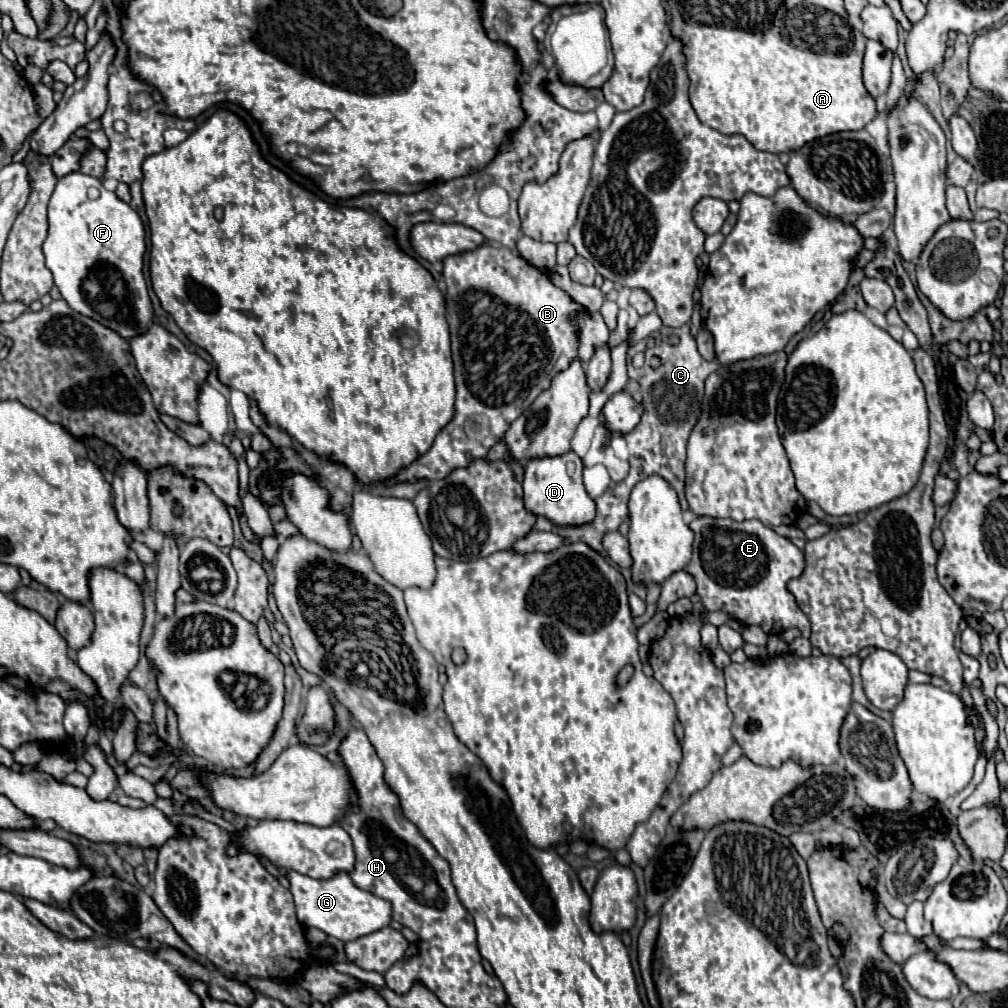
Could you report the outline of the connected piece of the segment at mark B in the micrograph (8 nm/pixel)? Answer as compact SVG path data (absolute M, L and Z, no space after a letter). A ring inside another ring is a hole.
M484 243L484 245L480 245L478 249L474 249L474 251L464 251L464 253L460 253L460 255L450 255L450 257L446 257L444 259L444 271L442 271L442 275L444 275L444 279L446 279L446 285L448 285L448 293L446 293L446 319L448 319L448 325L450 325L450 335L452 335L452 359L454 359L454 377L456 377L456 415L454 415L454 419L438 433L438 437L434 439L434 445L428 449L428 453L426 455L422 455L418 461L414 461L410 467L406 467L404 471L400 471L394 479L390 479L388 483L392 483L392 481L416 481L416 479L430 479L430 481L434 481L434 479L444 479L454 467L464 467L466 463L470 463L470 461L474 461L474 459L480 459L480 457L486 457L486 453L488 453L488 449L498 441L498 439L502 439L504 437L504 433L506 433L506 429L510 427L510 423L514 421L514 419L518 419L518 415L522 415L522 411L526 409L526 407L530 407L530 403L540 395L540 391L544 391L548 385L550 385L550 379L554 377L554 371L562 371L562 367L566 367L566 363L570 363L570 359L574 359L576 357L576 347L578 347L578 337L576 337L576 325L574 323L570 323L568 321L568 315L570 313L574 313L576 309L580 309L580 305L576 303L576 301L572 301L570 299L570 295L566 295L562 289L558 289L558 287L554 287L552 283L550 283L550 279L548 279L548 275L544 273L544 271L540 271L540 269L536 269L534 265L530 265L528 261L524 261L516 251L510 251L508 247L500 247L500 245L492 245L492 243Z

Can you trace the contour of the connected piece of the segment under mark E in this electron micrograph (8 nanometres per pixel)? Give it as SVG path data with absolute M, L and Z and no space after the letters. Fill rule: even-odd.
M698 517L690 523L694 531L694 545L692 545L692 559L686 571L696 579L698 595L708 611L724 611L728 617L736 619L744 625L758 625L764 633L774 635L782 633L790 627L802 631L802 637L810 639L810 621L806 613L798 607L796 597L788 591L788 581L798 579L804 573L806 557L790 539L778 535L770 527L762 525L758 519L750 521L734 521L734 519L714 519L714 517Z

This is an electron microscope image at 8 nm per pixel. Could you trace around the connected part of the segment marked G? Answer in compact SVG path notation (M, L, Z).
M290 871L288 879L290 879L290 893L296 903L298 921L304 927L316 927L316 929L324 931L326 935L332 935L340 941L354 941L362 935L388 927L392 921L390 901L380 899L380 897L372 895L370 891L358 889L352 883L350 875L346 875L346 873L340 873L328 881L318 881L308 875Z

